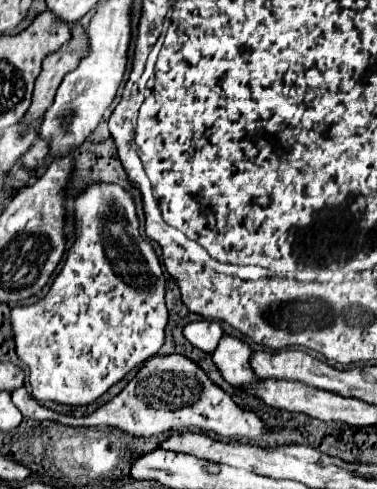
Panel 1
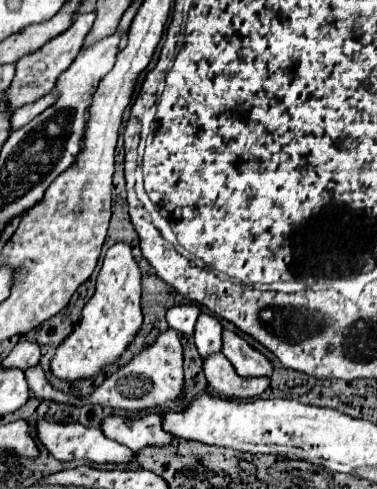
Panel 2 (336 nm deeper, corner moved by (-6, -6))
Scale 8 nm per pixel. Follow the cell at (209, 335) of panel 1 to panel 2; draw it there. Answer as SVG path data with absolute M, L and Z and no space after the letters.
M182 304L182 306L172 306L166 312L166 322L170 328L174 328L180 334L192 336L194 334L194 324L200 314L200 308L196 304Z

